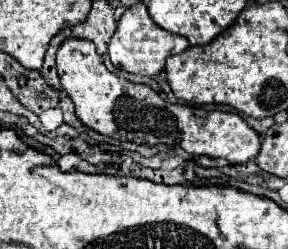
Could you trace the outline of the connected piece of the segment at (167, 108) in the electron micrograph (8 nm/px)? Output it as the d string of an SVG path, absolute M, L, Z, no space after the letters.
M69 37L67 41L63 41L57 51L57 71L59 71L59 79L63 83L63 89L67 91L67 95L71 97L71 101L75 105L75 115L87 127L91 127L93 131L97 131L101 135L109 135L109 137L117 137L119 141L133 141L133 143L141 143L141 145L159 145L159 143L169 145L169 147L179 145L187 153L207 155L207 157L223 157L233 165L253 161L261 151L261 139L259 139L257 131L253 131L237 113L207 111L201 107L167 103L151 87L131 83L131 81L121 79L121 77L113 75L111 71L107 71L107 67L103 65L101 57L95 51L95 43L91 43L91 41L83 41L83 39L79 41L75 37Z

